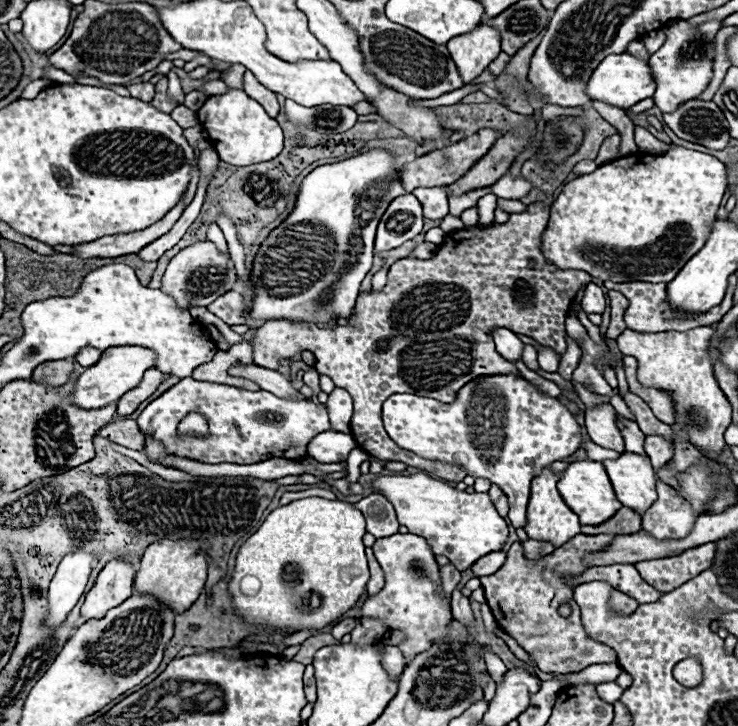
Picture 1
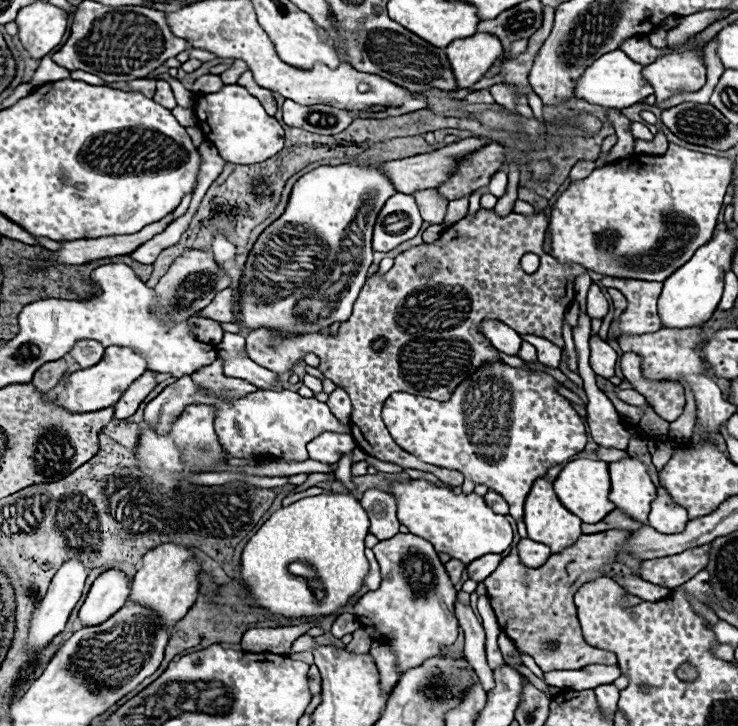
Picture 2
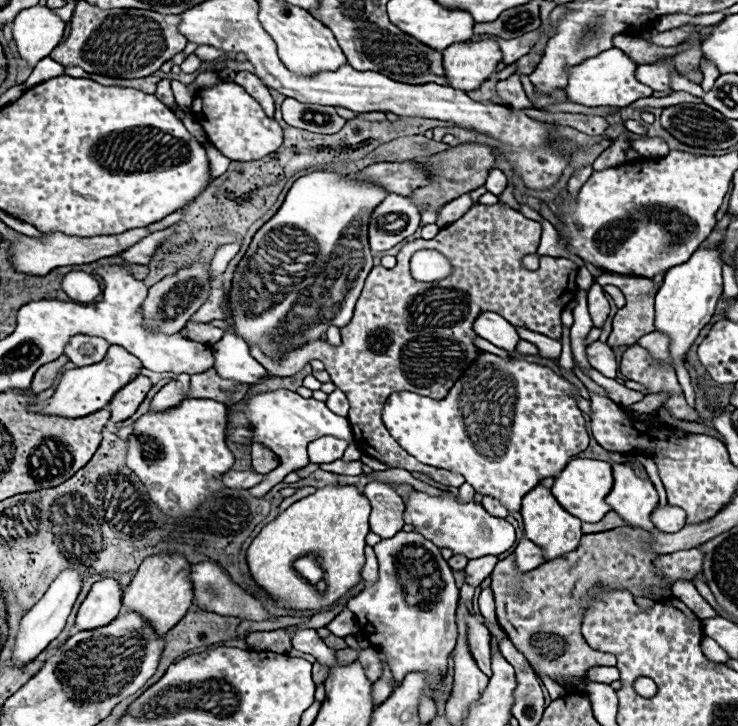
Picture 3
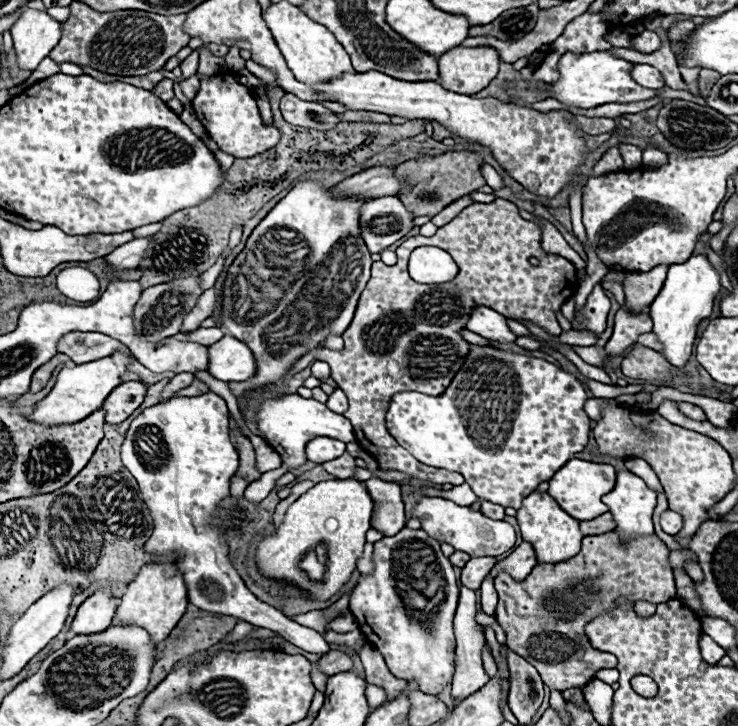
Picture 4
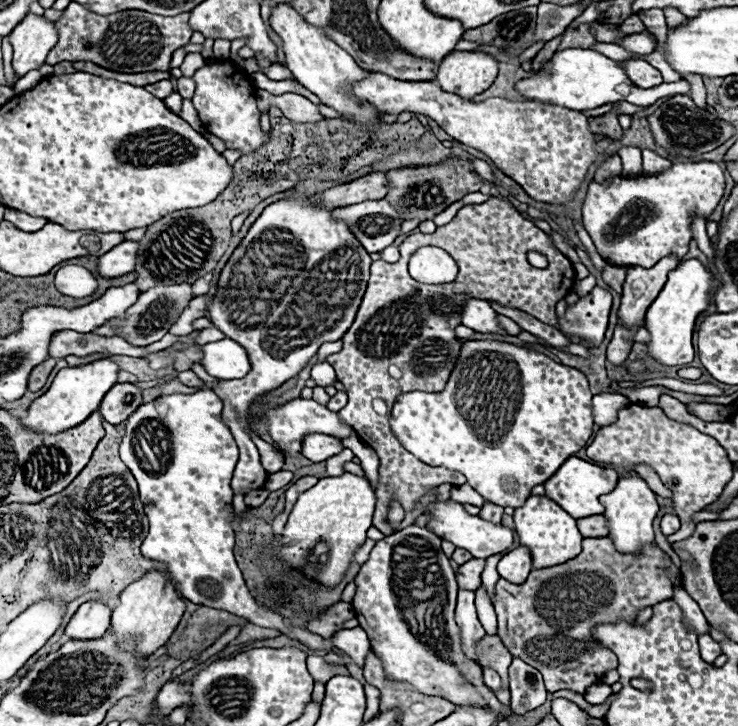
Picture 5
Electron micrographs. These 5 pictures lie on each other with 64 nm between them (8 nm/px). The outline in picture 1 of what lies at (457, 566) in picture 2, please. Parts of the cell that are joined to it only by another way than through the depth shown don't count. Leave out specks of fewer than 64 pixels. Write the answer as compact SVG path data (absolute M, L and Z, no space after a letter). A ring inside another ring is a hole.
M446 564L446 566L440 568L440 578L442 578L442 592L444 592L444 596L448 598L450 592L452 592L452 590L458 586L458 582L460 582L460 572L454 570L452 564Z

